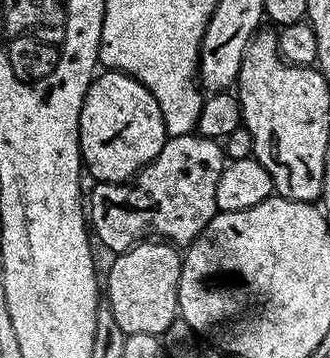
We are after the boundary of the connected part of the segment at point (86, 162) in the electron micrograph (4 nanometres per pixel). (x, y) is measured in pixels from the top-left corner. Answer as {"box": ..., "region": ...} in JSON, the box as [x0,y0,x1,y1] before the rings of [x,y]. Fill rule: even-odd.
{"box":[79,69,165,183],"region":[[[105,69],[90,83],[79,117],[81,163],[90,180],[127,183],[163,149],[165,118],[147,88],[121,71]]]}

